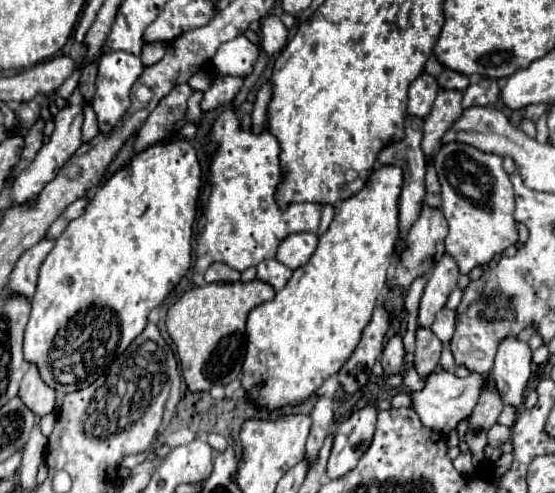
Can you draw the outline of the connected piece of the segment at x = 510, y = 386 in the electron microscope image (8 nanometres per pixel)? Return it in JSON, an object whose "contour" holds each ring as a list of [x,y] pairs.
{"contour":[[[515,337],[503,339],[499,343],[491,375],[497,383],[503,403],[519,407],[531,377],[531,349],[527,343],[517,341]]]}

